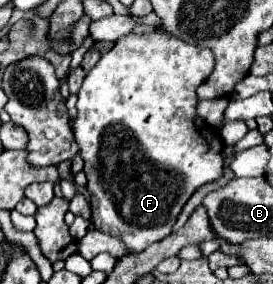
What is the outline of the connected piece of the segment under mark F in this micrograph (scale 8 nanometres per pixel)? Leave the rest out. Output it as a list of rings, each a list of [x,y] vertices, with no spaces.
[[[157,27],[154,34],[132,32],[120,38],[84,78],[76,104],[78,118],[72,128],[88,176],[86,188],[90,192],[92,222],[100,232],[110,236],[118,234],[128,254],[138,254],[150,244],[166,238],[192,192],[222,176],[222,138],[216,128],[196,114],[196,88],[210,76],[212,68],[214,56],[208,48],[176,40],[162,27]]]

